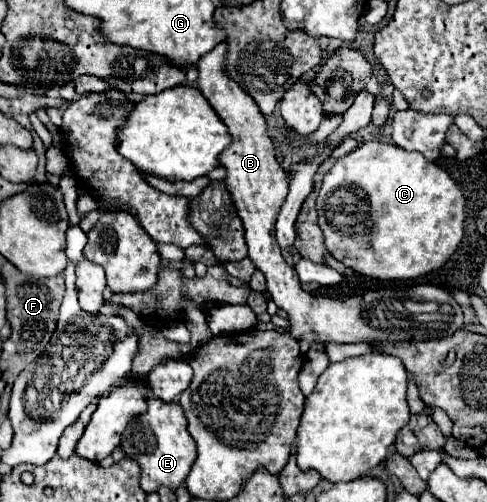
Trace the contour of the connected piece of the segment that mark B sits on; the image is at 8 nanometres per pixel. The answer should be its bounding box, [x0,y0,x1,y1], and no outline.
[199,44,463,354]

